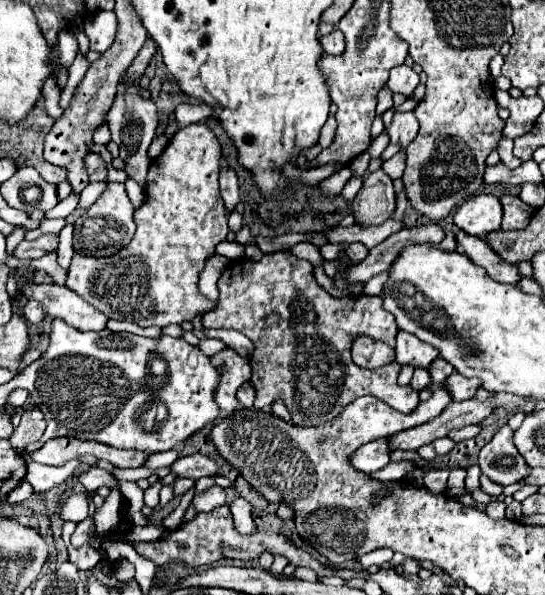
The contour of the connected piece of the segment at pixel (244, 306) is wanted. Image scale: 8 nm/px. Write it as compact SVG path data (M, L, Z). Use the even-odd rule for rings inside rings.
M275 252L263 256L259 262L253 260L235 260L229 262L225 272L221 274L219 282L219 306L207 312L201 318L203 328L231 328L245 334L255 350L251 354L251 386L255 388L255 408L263 410L265 406L273 404L275 400L283 400L287 406L293 424L297 426L321 426L343 412L347 404L361 396L375 396L389 404L391 408L409 414L417 408L419 396L411 386L399 386L397 376L401 366L397 362L387 364L383 368L367 370L355 366L351 360L351 344L353 338L359 334L369 334L373 340L387 342L395 348L395 336L399 326L391 312L383 308L381 296L357 296L357 300L333 298L329 296L313 276L313 266L309 260L301 260L289 252Z

